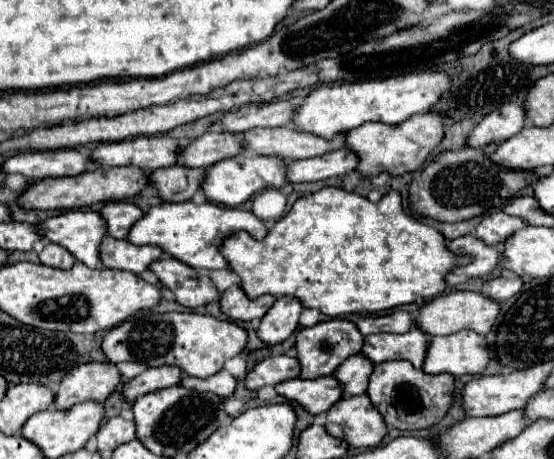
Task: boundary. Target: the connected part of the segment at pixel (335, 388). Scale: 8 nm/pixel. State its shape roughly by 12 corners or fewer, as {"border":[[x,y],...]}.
{"border":[[334,375],[288,379],[276,385],[310,413],[328,411],[342,399]]}

